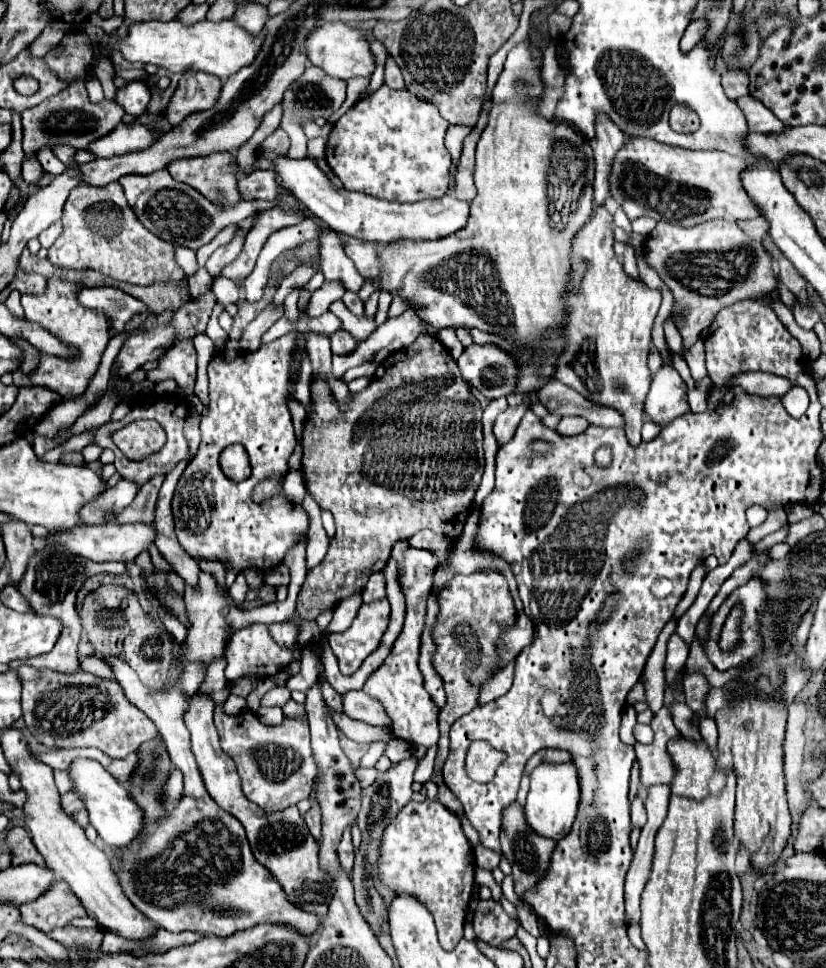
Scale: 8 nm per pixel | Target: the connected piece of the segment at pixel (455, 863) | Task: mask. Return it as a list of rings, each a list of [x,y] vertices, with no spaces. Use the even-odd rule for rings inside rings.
[[[411,800],[385,830],[379,878],[397,894],[407,892],[417,896],[435,918],[441,946],[445,950],[457,946],[463,938],[463,924],[475,886],[475,854],[453,812],[433,800]]]

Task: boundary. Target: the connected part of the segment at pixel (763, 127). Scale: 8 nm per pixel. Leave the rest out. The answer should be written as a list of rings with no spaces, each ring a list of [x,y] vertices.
[[[741,96],[737,98],[737,104],[749,122],[749,130],[757,130],[759,134],[777,134],[777,130],[789,128],[781,124],[779,118],[771,114],[771,110],[763,102],[755,102],[753,96]]]

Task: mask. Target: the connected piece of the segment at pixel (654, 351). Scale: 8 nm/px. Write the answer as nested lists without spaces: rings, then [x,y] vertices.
[[[652,347],[648,356],[648,367],[651,371],[651,378],[656,374],[656,371],[658,371],[662,366],[662,358],[661,353],[656,347]]]

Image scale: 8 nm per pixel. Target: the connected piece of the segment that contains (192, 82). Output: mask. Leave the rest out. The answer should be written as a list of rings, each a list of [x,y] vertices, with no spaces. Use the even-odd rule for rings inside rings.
[[[187,72],[181,76],[181,84],[171,96],[167,108],[171,126],[183,122],[183,118],[197,110],[207,110],[215,104],[221,92],[221,80],[217,76],[205,72]]]

